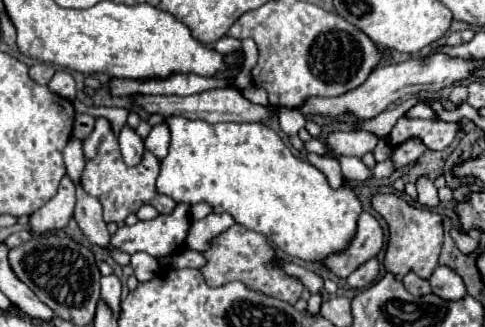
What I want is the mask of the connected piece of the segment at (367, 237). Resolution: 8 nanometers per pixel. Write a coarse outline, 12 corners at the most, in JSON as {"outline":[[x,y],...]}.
{"outline":[[370,213],[358,217],[350,245],[328,255],[324,267],[348,277],[382,249],[380,223]]}

